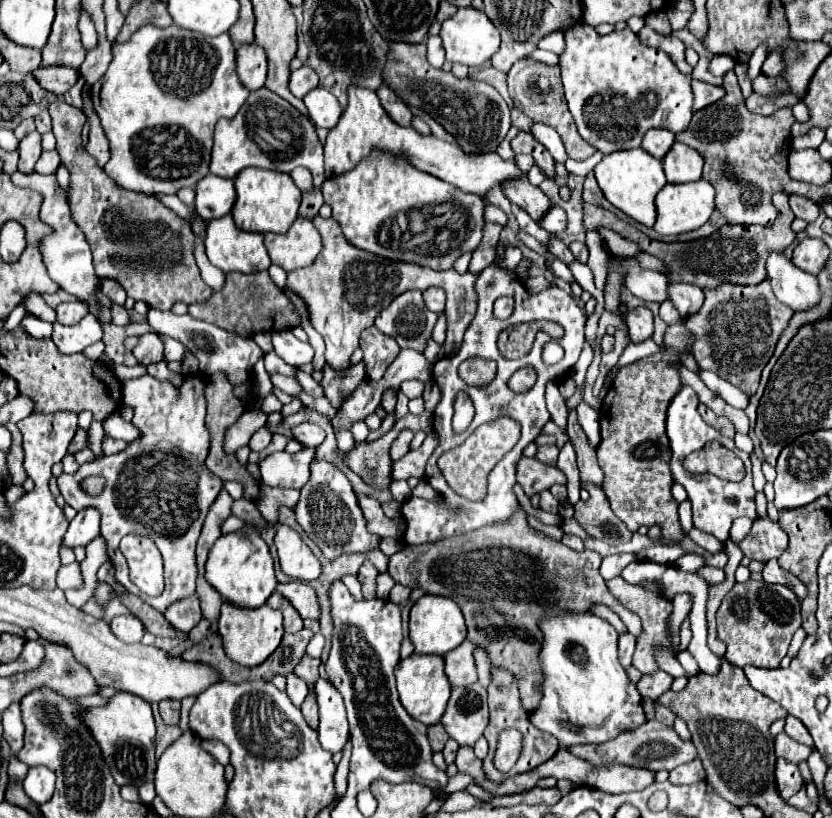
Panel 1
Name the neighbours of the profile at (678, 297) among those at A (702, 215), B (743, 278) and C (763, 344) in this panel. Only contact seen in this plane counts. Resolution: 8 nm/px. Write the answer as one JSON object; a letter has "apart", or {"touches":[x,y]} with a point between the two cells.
{"A":"apart","B":{"touches":[685,282]},"C":{"touches":[699,306]}}

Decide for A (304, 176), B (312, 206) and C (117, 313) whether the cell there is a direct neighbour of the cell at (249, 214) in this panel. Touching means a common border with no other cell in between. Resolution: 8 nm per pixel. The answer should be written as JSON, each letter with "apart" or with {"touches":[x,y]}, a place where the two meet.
{"A":{"touches":[295,182]},"B":{"touches":[299,202]},"C":"apart"}

